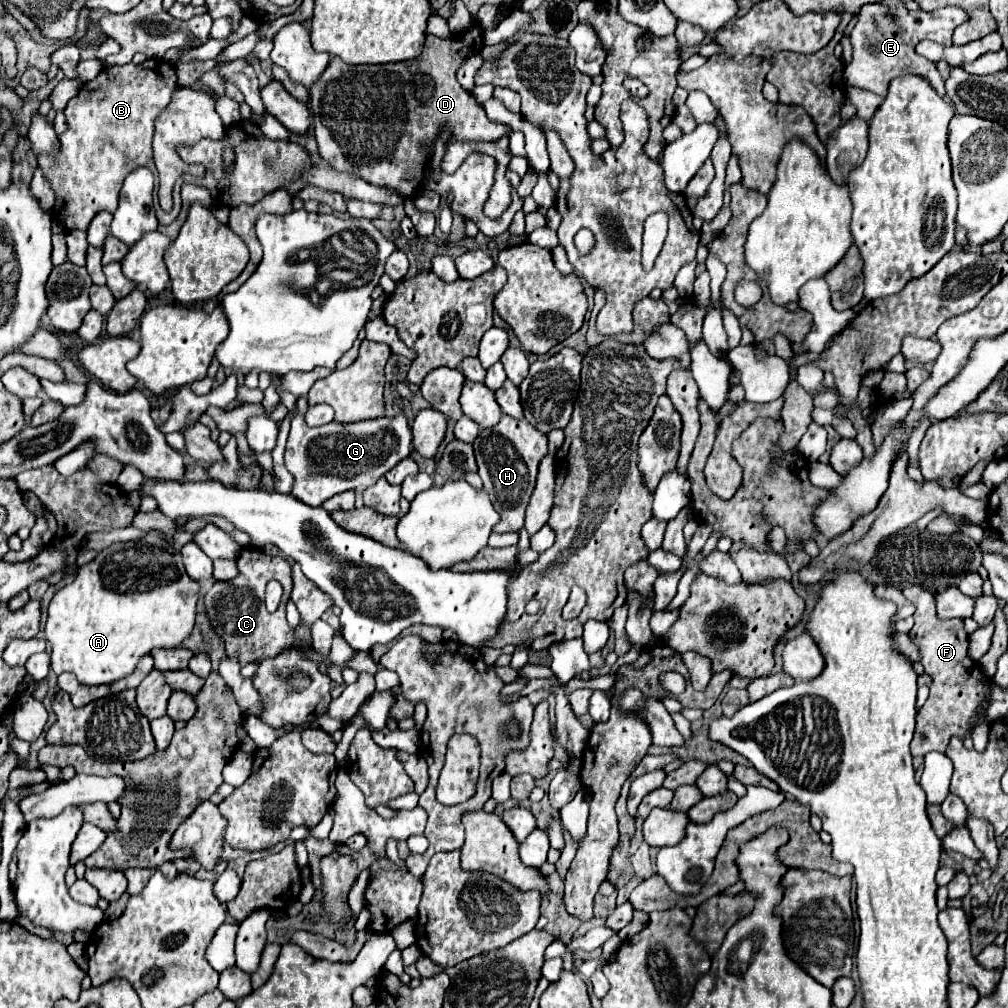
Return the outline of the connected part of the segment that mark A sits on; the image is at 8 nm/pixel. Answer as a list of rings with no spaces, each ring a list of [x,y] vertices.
[[[151,530],[151,532],[145,534],[143,540],[111,544],[103,552],[99,552],[93,562],[89,562],[85,566],[79,566],[79,570],[75,574],[75,580],[71,584],[67,584],[65,588],[61,588],[53,596],[51,606],[49,606],[49,618],[47,618],[47,624],[45,624],[45,636],[51,642],[51,668],[53,668],[53,672],[57,676],[63,674],[63,672],[71,672],[71,674],[77,676],[77,680],[81,684],[87,684],[87,686],[109,684],[109,682],[115,682],[119,678],[129,676],[133,672],[133,668],[137,666],[137,662],[141,660],[141,656],[149,654],[153,648],[177,648],[191,634],[193,624],[195,624],[195,604],[197,604],[197,596],[199,596],[199,584],[195,580],[189,580],[189,576],[185,576],[181,554],[171,544],[167,544],[165,540],[161,540],[159,534],[161,534],[159,530]]]

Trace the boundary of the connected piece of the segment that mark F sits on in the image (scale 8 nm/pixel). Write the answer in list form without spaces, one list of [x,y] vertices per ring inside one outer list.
[[[911,586],[903,590],[905,598],[917,606],[913,618],[915,626],[911,628],[909,636],[919,646],[921,652],[921,664],[925,668],[925,674],[933,678],[929,686],[929,698],[925,706],[917,714],[917,726],[915,736],[911,742],[911,754],[913,756],[925,756],[931,750],[943,752],[949,744],[951,736],[963,738],[967,732],[967,720],[973,712],[977,712],[977,706],[987,708],[989,702],[989,678],[979,670],[979,666],[967,656],[967,632],[963,630],[963,620],[941,620],[937,618],[933,594]]]

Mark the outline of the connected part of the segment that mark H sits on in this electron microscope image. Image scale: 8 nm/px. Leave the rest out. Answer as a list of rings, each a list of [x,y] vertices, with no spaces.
[[[503,414],[497,426],[479,432],[479,436],[473,442],[473,450],[479,466],[479,476],[483,480],[483,488],[487,490],[495,510],[501,516],[493,532],[517,532],[523,526],[525,508],[535,488],[537,466],[547,454],[547,436],[541,436],[541,432],[537,432],[527,420],[515,420]]]

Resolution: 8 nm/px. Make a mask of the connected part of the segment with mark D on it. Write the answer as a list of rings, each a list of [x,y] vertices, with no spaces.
[[[473,20],[471,28],[467,32],[463,32],[465,36],[459,36],[457,40],[443,40],[443,38],[437,38],[437,36],[431,36],[427,34],[427,40],[425,40],[425,48],[421,52],[419,58],[415,60],[409,60],[409,62],[401,62],[401,64],[379,64],[379,66],[349,66],[345,64],[343,60],[339,58],[331,58],[329,66],[325,68],[325,72],[319,76],[319,80],[309,88],[309,106],[311,106],[311,112],[313,112],[313,134],[315,134],[315,140],[317,140],[317,146],[319,146],[319,154],[325,162],[329,162],[329,166],[333,166],[335,170],[339,172],[349,172],[349,174],[355,174],[355,176],[361,176],[365,182],[369,184],[375,184],[375,186],[387,186],[387,188],[393,188],[397,190],[403,198],[415,198],[421,190],[423,190],[423,178],[425,178],[425,172],[427,172],[427,162],[429,158],[425,158],[423,154],[423,148],[431,142],[431,138],[435,138],[437,132],[443,132],[445,128],[449,128],[455,136],[459,136],[459,140],[499,140],[501,136],[509,136],[511,134],[511,128],[505,126],[505,124],[499,124],[499,122],[491,122],[487,116],[485,116],[485,110],[483,106],[473,98],[471,92],[463,90],[461,84],[457,82],[455,78],[455,72],[459,68],[459,64],[469,56],[473,54],[479,46],[483,46],[483,32],[481,28],[477,26],[477,20]]]

